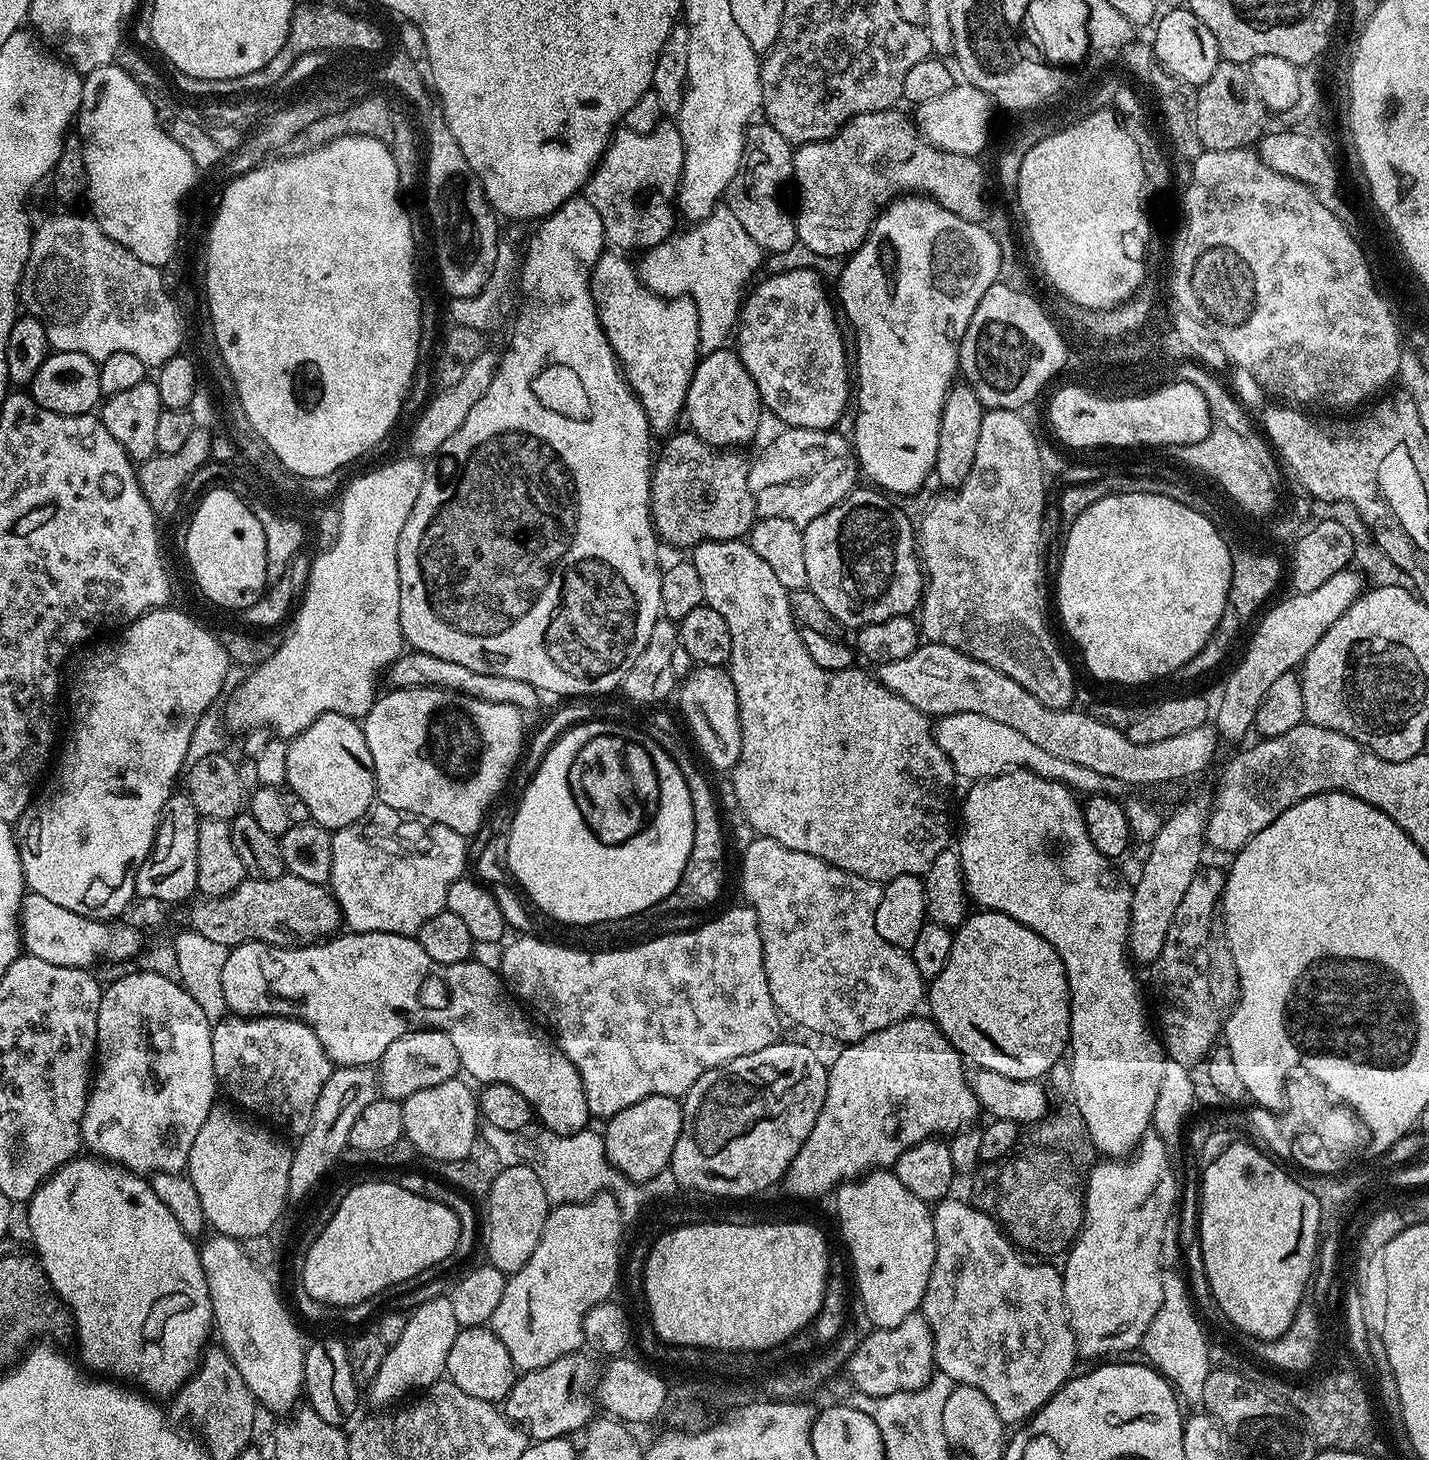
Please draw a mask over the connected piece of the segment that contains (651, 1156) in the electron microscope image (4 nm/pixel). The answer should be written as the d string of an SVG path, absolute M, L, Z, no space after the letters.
M651 1096L626 1106L618 1114L607 1117L608 1124L602 1129L606 1158L612 1166L633 1182L651 1182L659 1172L671 1165L674 1142L682 1134L684 1109L675 1096Z

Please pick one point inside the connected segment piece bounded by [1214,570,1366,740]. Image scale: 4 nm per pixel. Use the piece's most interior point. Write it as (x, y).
(1286, 634)

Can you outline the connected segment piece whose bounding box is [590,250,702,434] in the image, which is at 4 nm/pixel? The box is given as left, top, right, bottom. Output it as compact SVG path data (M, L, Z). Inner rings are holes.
M608 250L592 265L590 269L592 300L596 303L604 334L620 362L620 371L623 372L624 379L631 386L633 394L639 398L644 413L650 414L649 420L654 420L654 426L658 426L658 434L668 434L677 427L675 424L682 420L688 387L702 356L699 348L698 310L695 308L695 302L686 295L668 299L652 292L647 284L641 282L633 262L631 264L620 256L623 255Z

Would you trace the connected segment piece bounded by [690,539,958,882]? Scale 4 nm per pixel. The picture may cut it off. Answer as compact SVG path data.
M707 540L691 549L690 559L694 570L698 570L698 578L702 578L704 603L708 604L722 618L726 618L726 626L730 626L730 658L726 665L732 675L734 690L738 694L738 718L742 730L742 750L740 760L732 768L730 779L734 793L737 794L741 814L756 834L774 838L774 842L782 842L790 850L802 850L802 854L814 854L814 858L822 858L850 874L858 874L867 880L887 882L899 876L923 877L929 866L938 858L938 854L949 851L948 839L952 836L952 828L948 825L948 803L952 800L952 783L958 780L952 769L950 758L938 746L934 735L934 724L922 710L910 706L906 698L891 692L880 683L875 675L863 672L859 666L846 670L822 670L810 654L806 654L806 646L802 646L800 628L792 616L792 598L789 589L778 582L774 570L754 554L751 543L738 540Z

